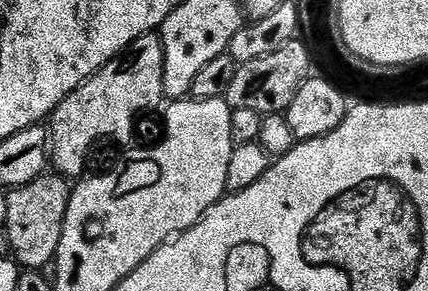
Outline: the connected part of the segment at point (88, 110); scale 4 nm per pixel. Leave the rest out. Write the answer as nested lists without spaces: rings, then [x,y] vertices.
[[[152,32],[132,42],[119,57],[114,57],[107,65],[100,67],[96,75],[92,75],[83,85],[76,87],[76,91],[72,91],[72,95],[68,95],[64,103],[54,108],[48,118],[48,157],[53,168],[67,179],[81,178],[87,172],[86,156],[101,137],[115,137],[118,141],[132,140],[138,116],[156,108],[158,104],[161,106],[165,97],[164,47],[161,36]]]

